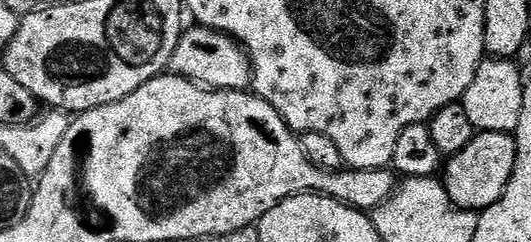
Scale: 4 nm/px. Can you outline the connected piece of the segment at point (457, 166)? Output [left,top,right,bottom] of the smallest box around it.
[442,131,515,213]

